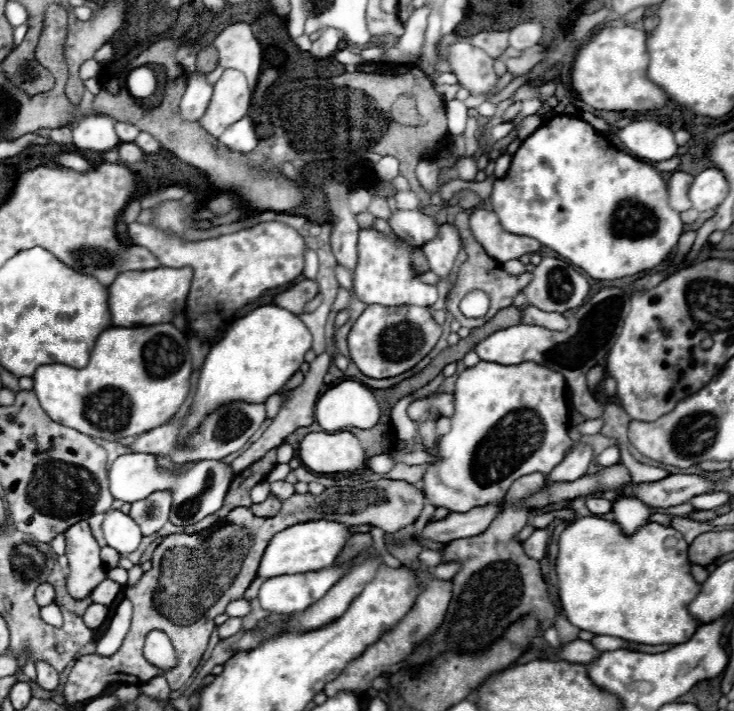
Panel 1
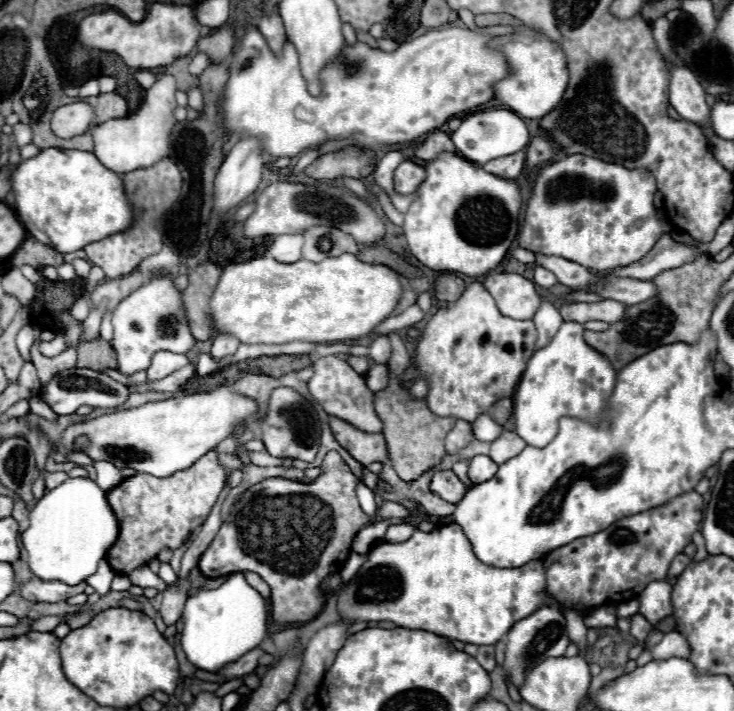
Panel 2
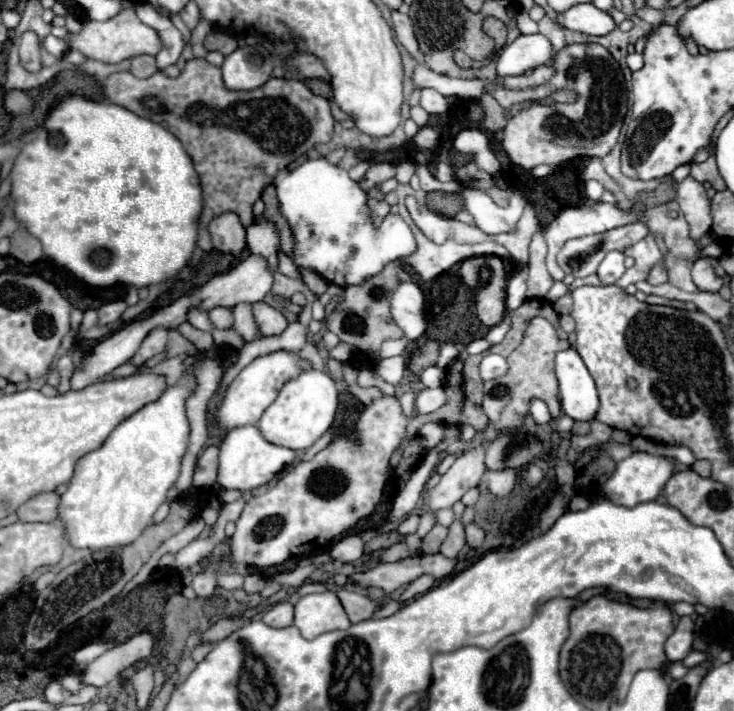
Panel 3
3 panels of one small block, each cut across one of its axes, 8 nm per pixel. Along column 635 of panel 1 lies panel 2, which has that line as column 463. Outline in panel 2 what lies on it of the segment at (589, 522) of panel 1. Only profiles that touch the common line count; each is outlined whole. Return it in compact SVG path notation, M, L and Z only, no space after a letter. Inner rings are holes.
M448 524L448 526L438 526L434 528L432 532L422 532L422 530L416 530L406 542L400 542L400 544L380 544L376 548L372 548L368 552L368 560L362 564L362 568L358 570L354 582L348 582L340 596L338 596L338 612L340 612L340 618L342 620L348 620L348 622L380 622L380 620L390 620L394 624L398 624L400 628L412 628L412 630L428 630L428 632L434 632L438 636L446 636L446 638L452 638L452 640L460 640L460 642L466 642L466 644L476 644L476 646L488 646L488 644L496 644L508 630L514 622L530 616L532 612L536 612L538 608L542 608L546 604L546 600L554 600L554 596L546 590L546 574L544 574L544 564L542 560L532 560L528 562L526 566L522 568L494 568L494 566L486 566L482 562L476 560L474 552L472 552L472 546L468 542L468 538L462 534L462 528L460 526L454 526L454 524Z

